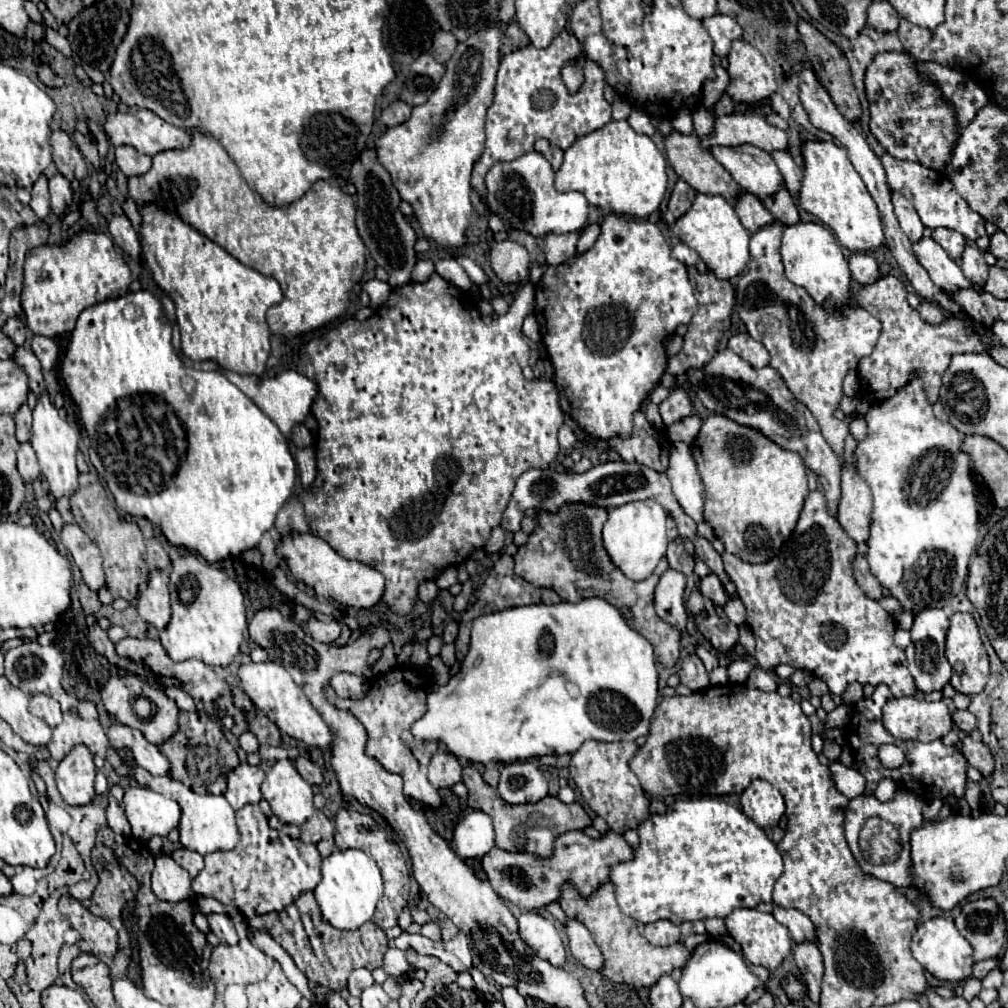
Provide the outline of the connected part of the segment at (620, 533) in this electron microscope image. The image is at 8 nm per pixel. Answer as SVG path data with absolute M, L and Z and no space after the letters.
M643 500L643 502L629 502L617 508L609 510L609 520L603 526L603 542L605 550L611 556L613 564L631 580L645 580L651 576L659 560L665 556L667 550L667 514L663 506L659 506L655 500Z

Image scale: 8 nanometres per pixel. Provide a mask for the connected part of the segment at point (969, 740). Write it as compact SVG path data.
M965 736L959 746L961 754L967 758L967 764L977 768L985 778L993 772L993 756L989 748L975 736Z

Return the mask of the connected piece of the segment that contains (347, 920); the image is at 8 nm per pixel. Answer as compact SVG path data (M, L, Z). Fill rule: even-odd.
M335 850L323 858L323 880L315 888L315 900L323 918L339 930L357 930L373 920L375 906L383 896L383 880L377 864L361 850Z

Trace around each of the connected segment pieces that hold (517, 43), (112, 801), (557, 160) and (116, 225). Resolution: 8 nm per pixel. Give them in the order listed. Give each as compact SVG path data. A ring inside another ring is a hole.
M511 22L507 28L505 28L505 42L503 42L503 48L501 48L501 54L511 54L523 46L529 46L529 38L525 36L525 32L519 28L517 22Z
M113 786L109 790L109 806L107 806L107 824L111 826L111 830L115 834L123 834L129 836L131 834L131 826L127 822L125 810L123 810L123 788L121 786Z
M537 140L537 142L535 142L535 150L539 150L539 152L551 162L551 166L553 166L555 172L559 170L559 166L561 166L561 162L563 162L563 150L561 150L559 146L553 146L553 144L547 142L547 140Z
M113 216L109 222L109 234L121 250L125 250L131 258L139 258L139 238L127 216Z

